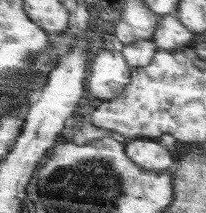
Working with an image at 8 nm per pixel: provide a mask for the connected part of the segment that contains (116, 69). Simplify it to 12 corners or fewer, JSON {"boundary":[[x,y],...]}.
{"boundary":[[123,55],[92,57],[90,98],[114,100],[131,80]]}

